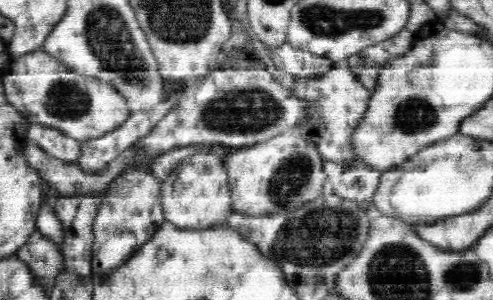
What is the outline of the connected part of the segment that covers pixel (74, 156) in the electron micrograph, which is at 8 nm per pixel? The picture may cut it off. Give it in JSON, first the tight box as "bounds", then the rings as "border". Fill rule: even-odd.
{"bounds":[27,124,81,162],"border":[[[31,124],[27,129],[27,138],[36,140],[38,146],[48,156],[66,161],[78,162],[81,156],[81,141],[64,134],[55,128],[42,124]]]}

